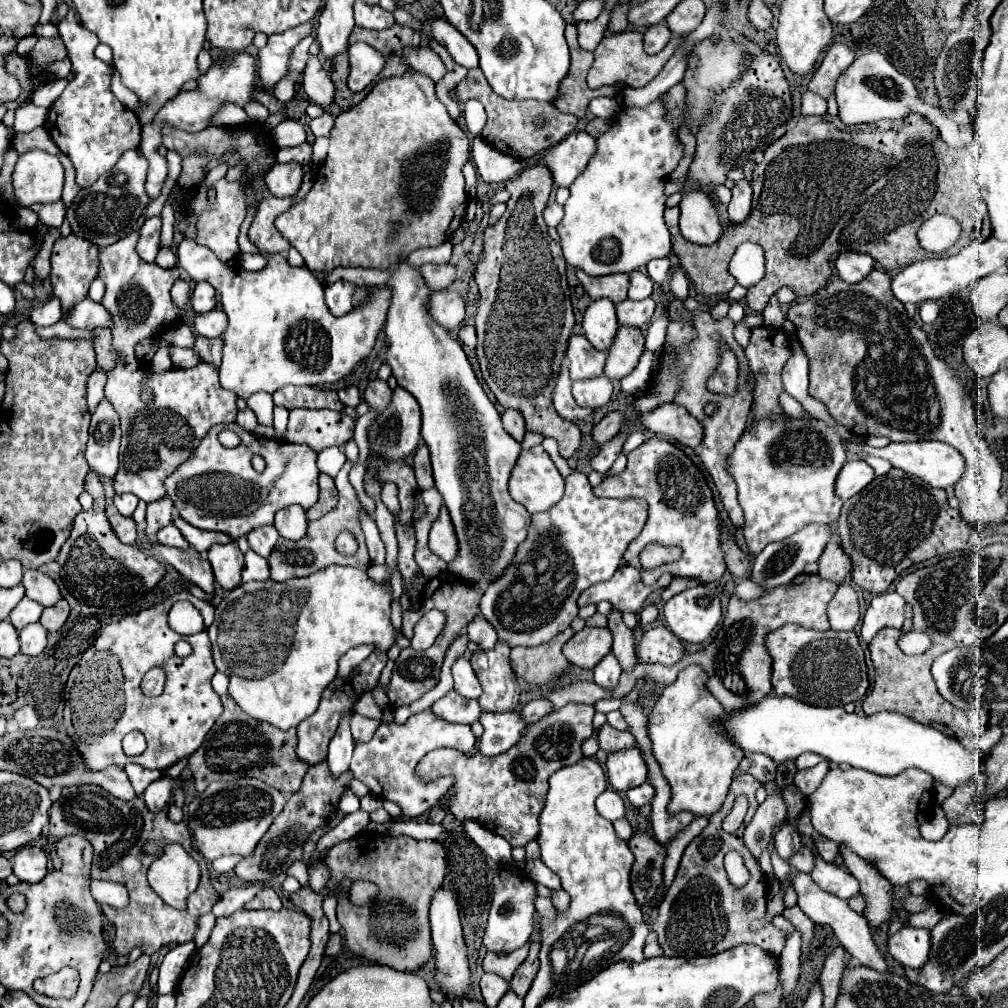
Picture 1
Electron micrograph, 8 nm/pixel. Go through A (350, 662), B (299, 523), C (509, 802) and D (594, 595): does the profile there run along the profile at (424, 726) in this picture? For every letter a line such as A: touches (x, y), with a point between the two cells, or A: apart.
A: apart
B: apart
C: touches (434, 750)
D: apart

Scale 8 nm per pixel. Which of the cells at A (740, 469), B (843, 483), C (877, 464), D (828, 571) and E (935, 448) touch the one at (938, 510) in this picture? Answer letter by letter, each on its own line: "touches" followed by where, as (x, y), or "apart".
A: touches (839, 514)
B: touches (860, 490)
C: touches (885, 473)
D: touches (849, 558)
E: touches (919, 478)

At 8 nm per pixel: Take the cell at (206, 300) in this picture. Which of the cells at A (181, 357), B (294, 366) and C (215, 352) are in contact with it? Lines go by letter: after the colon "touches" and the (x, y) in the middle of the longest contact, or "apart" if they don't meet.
A: apart
B: touches (211, 286)
C: apart

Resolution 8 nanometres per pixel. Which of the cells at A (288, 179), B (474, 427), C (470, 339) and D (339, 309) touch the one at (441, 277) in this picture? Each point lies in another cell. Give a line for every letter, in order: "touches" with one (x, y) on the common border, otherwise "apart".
A: apart
B: touches (424, 280)
C: apart
D: apart

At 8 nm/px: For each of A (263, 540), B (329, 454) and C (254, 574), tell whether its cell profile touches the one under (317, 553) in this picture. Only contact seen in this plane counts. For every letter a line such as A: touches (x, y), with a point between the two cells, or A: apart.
A: touches (274, 548)
B: touches (339, 469)
C: touches (269, 568)

